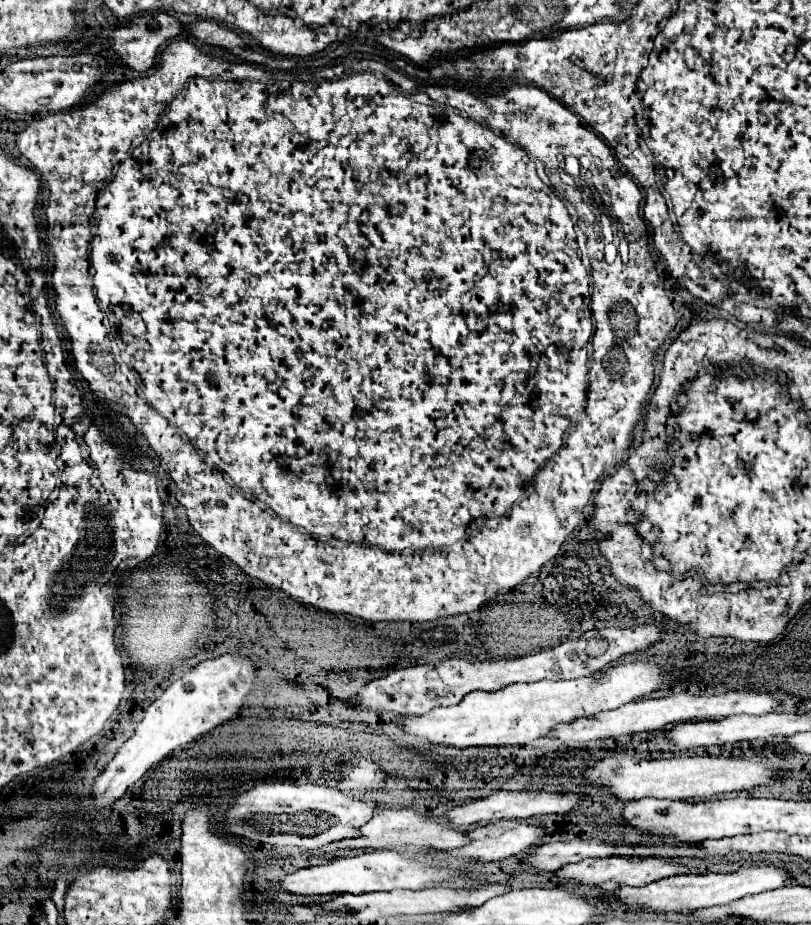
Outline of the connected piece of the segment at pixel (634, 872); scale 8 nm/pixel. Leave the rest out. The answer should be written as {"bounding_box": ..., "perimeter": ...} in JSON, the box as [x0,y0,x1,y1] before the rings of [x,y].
{"bounding_box":[556,857,696,893],"perimeter":[[[610,857],[610,859],[584,859],[576,865],[564,865],[562,869],[556,871],[556,875],[560,879],[578,881],[578,883],[586,883],[586,885],[598,885],[608,893],[616,891],[620,885],[642,887],[656,879],[662,879],[668,875],[678,875],[678,873],[696,873],[696,869],[690,869],[688,865],[678,863],[676,859],[664,859],[664,857]]]}

